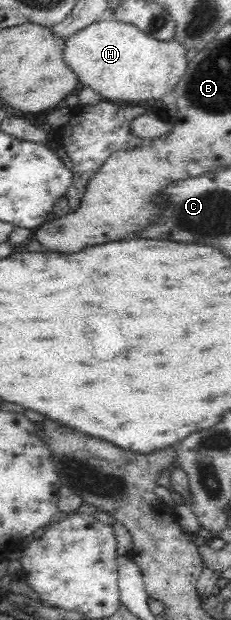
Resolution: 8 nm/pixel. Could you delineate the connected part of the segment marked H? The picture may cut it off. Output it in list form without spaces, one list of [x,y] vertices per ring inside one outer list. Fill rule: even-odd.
[[[114,19],[90,23],[87,27],[69,36],[64,43],[63,60],[68,68],[77,75],[81,85],[95,90],[103,100],[131,101],[131,103],[149,103],[159,100],[167,91],[178,85],[188,66],[186,49],[176,41],[161,41],[145,35],[136,25]]]

